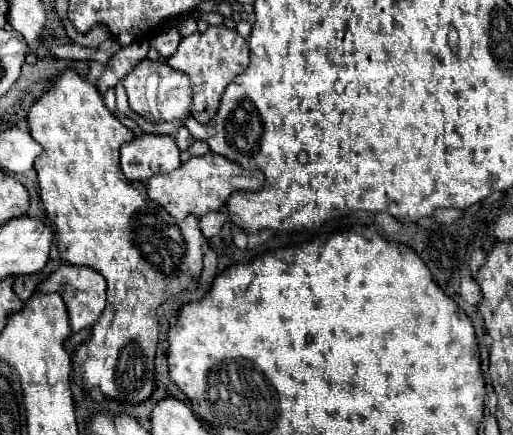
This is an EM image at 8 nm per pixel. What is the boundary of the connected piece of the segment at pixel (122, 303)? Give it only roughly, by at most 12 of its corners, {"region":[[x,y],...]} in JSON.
{"region":[[79,72],[27,114],[65,262],[107,280],[73,378],[153,392],[155,310],[209,248],[119,168],[133,132]]}

